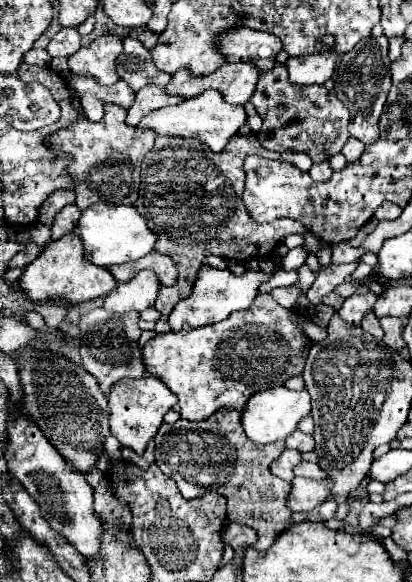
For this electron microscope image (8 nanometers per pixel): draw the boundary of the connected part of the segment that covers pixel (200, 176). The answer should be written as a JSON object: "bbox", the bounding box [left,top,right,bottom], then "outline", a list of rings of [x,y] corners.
{"bbox":[136,135,312,317],"outline":[[[158,135],[152,151],[146,153],[142,163],[142,183],[138,191],[136,207],[148,219],[148,227],[156,231],[156,251],[170,255],[180,273],[180,283],[160,289],[156,309],[168,317],[172,307],[190,295],[200,265],[206,255],[218,255],[224,259],[244,261],[250,257],[270,253],[286,235],[304,235],[304,225],[292,219],[276,219],[266,225],[258,225],[250,219],[244,201],[244,159],[258,154],[270,160],[281,160],[296,165],[304,171],[312,167],[312,159],[306,153],[278,153],[264,149],[254,135],[234,135],[222,153],[202,149],[198,139],[182,139],[174,135]]]}

